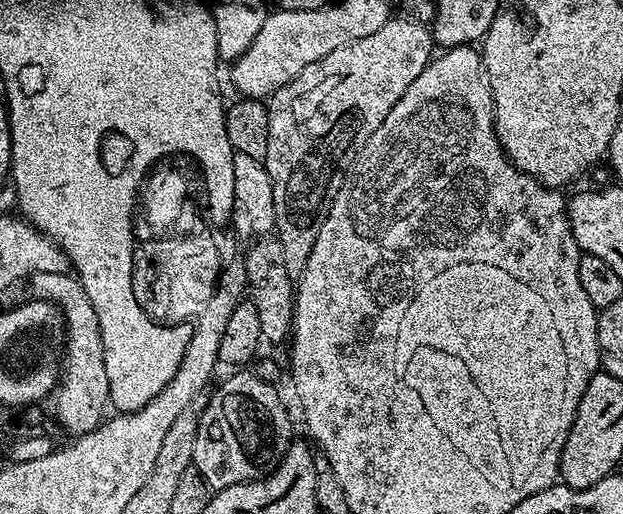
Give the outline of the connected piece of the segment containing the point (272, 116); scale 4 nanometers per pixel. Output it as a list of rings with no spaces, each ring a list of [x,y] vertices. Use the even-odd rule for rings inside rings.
[[[393,17],[370,37],[361,37],[361,41],[341,45],[341,49],[333,49],[333,53],[321,57],[321,61],[305,65],[305,69],[301,69],[293,81],[274,91],[266,100],[269,149],[261,162],[273,181],[274,234],[281,241],[281,250],[285,252],[285,269],[289,269],[292,280],[299,280],[305,273],[317,233],[321,233],[321,225],[325,225],[325,217],[355,160],[359,158],[359,152],[369,137],[381,129],[393,105],[405,97],[405,89],[409,89],[409,85],[421,77],[433,58],[431,47],[431,32],[424,24],[411,17]]]

